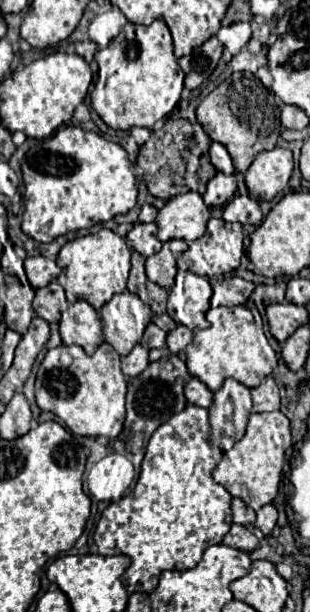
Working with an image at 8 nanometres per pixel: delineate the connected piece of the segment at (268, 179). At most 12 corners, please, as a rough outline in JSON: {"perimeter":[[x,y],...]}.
{"perimeter":[[263,151],[245,173],[253,199],[271,201],[287,189],[293,155]]}

